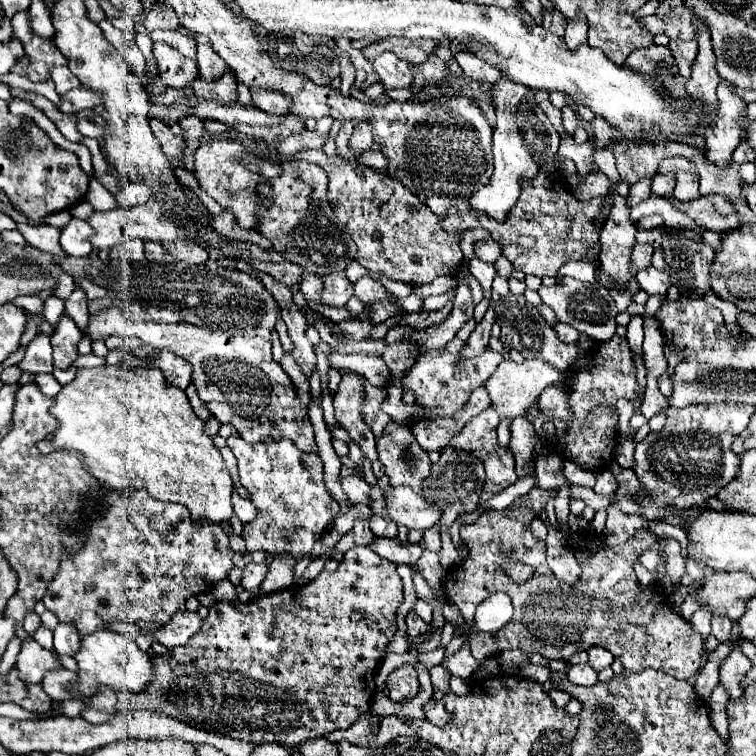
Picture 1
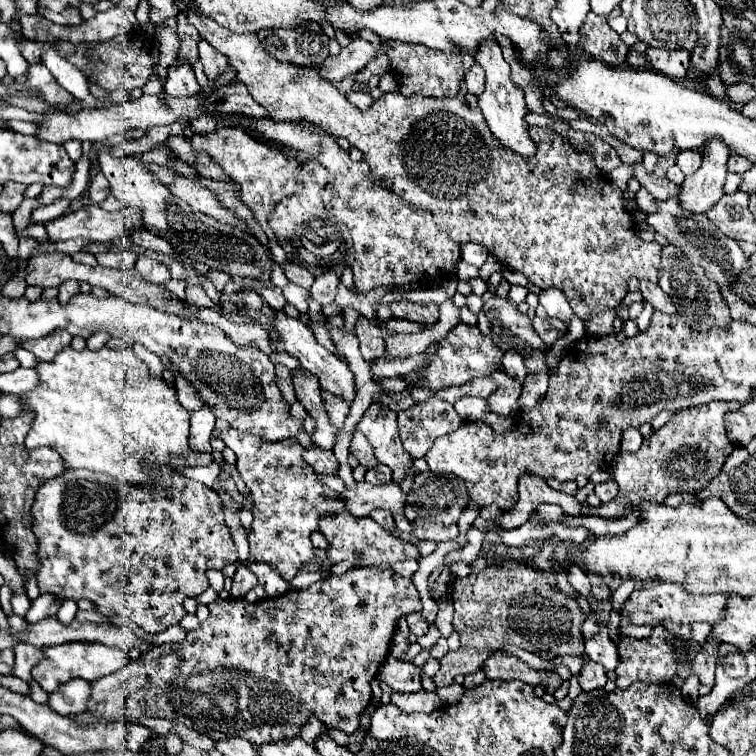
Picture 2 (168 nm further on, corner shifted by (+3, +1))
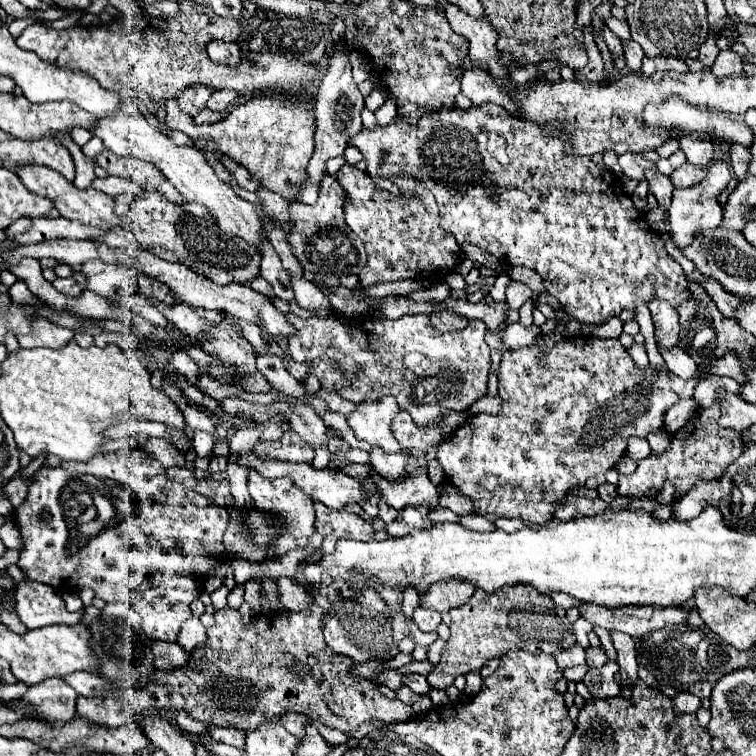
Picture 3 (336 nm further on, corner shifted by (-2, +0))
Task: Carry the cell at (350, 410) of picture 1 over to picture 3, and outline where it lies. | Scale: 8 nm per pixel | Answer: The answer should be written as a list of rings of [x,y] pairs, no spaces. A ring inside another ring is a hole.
[[[374,447],[372,453],[370,453],[370,461],[372,461],[374,469],[386,479],[402,479],[410,471],[408,455],[404,451],[390,455],[390,453],[382,451],[380,447]]]

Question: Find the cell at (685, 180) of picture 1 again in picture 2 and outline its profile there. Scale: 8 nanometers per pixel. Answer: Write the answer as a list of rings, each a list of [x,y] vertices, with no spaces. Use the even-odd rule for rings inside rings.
[[[683,150],[677,156],[677,166],[681,168],[681,172],[685,176],[691,176],[697,172],[697,168],[701,166],[701,152],[699,150]]]

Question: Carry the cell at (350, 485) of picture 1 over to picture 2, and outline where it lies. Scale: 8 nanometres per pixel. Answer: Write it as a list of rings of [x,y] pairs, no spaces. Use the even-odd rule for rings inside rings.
[[[309,448],[305,450],[305,462],[309,462],[309,466],[317,472],[317,474],[327,474],[327,476],[337,476],[339,470],[339,462],[337,458],[329,452],[329,450],[321,450],[321,448]]]

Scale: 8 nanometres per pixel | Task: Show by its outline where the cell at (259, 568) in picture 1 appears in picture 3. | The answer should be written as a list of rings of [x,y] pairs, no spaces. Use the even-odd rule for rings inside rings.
[[[236,585],[228,595],[228,607],[238,609],[244,603],[244,585]]]

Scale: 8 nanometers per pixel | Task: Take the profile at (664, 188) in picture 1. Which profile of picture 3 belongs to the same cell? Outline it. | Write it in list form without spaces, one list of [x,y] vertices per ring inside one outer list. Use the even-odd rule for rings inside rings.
[[[684,163],[680,169],[676,169],[672,173],[672,183],[676,189],[684,189],[684,187],[692,187],[692,185],[698,185],[702,179],[706,177],[706,169],[702,167],[694,167],[690,163]]]

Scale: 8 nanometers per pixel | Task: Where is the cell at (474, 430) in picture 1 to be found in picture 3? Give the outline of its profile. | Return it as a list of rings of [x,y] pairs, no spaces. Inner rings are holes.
[[[544,333],[536,345],[532,347],[522,347],[522,349],[516,349],[516,351],[508,351],[504,353],[502,357],[502,365],[500,365],[500,371],[498,371],[498,397],[502,399],[502,407],[496,415],[490,415],[490,413],[478,413],[478,415],[468,415],[466,421],[458,427],[458,431],[454,431],[454,435],[448,435],[440,447],[438,447],[438,461],[440,465],[444,467],[444,473],[446,473],[446,479],[456,485],[462,495],[470,497],[474,501],[474,511],[482,517],[486,517],[488,521],[496,521],[498,517],[506,517],[506,519],[522,519],[524,523],[546,523],[554,517],[554,507],[558,503],[564,501],[566,497],[566,491],[570,489],[580,489],[584,487],[586,479],[588,477],[594,477],[598,473],[604,473],[608,469],[612,469],[620,457],[624,455],[626,451],[626,443],[630,437],[642,437],[646,439],[648,433],[654,433],[658,429],[662,429],[662,417],[664,413],[676,405],[680,399],[690,399],[692,393],[694,393],[694,387],[698,383],[698,379],[702,377],[708,377],[708,375],[728,375],[732,379],[736,379],[738,383],[744,383],[746,381],[746,371],[744,371],[744,365],[742,361],[734,355],[734,353],[726,353],[724,357],[712,361],[712,365],[708,369],[700,369],[698,371],[698,377],[692,379],[692,381],[682,381],[680,377],[676,375],[670,375],[666,377],[664,373],[660,373],[658,369],[654,367],[648,367],[648,369],[638,369],[634,365],[634,361],[630,359],[628,351],[620,345],[618,339],[598,339],[598,337],[568,337],[568,339],[562,339],[562,341],[554,341],[552,339],[552,333]],[[546,353],[544,359],[540,359],[540,355]]]

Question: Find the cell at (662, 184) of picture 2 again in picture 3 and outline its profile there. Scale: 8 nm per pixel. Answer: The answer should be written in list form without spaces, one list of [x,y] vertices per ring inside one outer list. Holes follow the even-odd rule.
[[[624,153],[618,155],[618,165],[622,169],[622,173],[630,179],[644,179],[644,169],[654,167],[650,161],[646,161],[642,157],[642,153]]]

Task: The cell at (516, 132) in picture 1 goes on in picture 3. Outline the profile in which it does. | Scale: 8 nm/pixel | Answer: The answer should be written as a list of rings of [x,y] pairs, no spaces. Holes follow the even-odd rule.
[[[448,5],[444,9],[444,15],[448,17],[450,27],[470,41],[470,55],[474,59],[486,61],[488,63],[488,73],[492,77],[502,79],[506,75],[506,69],[500,63],[496,63],[498,33],[490,25],[490,21],[488,19],[474,19],[456,5]]]

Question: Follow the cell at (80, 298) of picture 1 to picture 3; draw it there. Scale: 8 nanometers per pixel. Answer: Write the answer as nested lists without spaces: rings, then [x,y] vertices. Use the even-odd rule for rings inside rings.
[[[56,277],[56,279],[52,281],[52,285],[54,285],[56,291],[60,291],[60,293],[64,293],[64,295],[70,295],[70,297],[78,297],[78,295],[82,293],[82,287],[80,287],[72,277],[68,277],[68,279]]]

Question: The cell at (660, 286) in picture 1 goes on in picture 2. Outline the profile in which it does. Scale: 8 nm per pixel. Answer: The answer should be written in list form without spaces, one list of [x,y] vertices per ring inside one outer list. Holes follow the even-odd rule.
[[[641,280],[641,294],[655,310],[675,314],[675,306],[673,306],[671,298],[659,288],[659,284],[651,284],[649,280]]]

